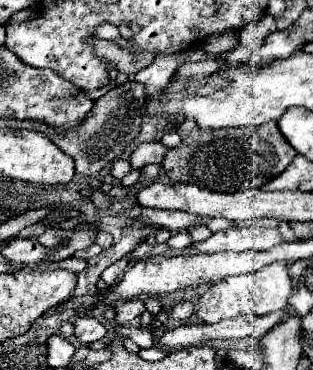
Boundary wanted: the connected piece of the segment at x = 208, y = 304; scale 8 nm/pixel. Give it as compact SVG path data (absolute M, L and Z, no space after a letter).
M284 261L270 263L258 271L224 277L214 283L202 297L196 307L196 315L204 323L218 323L222 319L238 317L238 315L268 315L282 309L292 295L292 279L288 275L288 265Z

